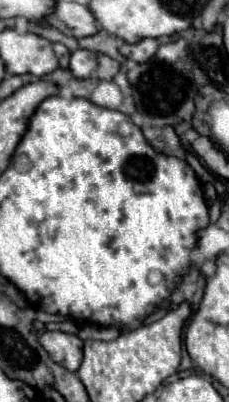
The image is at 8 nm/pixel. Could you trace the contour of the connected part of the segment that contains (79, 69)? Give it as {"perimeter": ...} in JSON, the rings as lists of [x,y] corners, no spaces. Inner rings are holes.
{"perimeter":[[[77,49],[71,53],[71,71],[77,79],[87,79],[97,67],[97,55],[87,49]]]}

